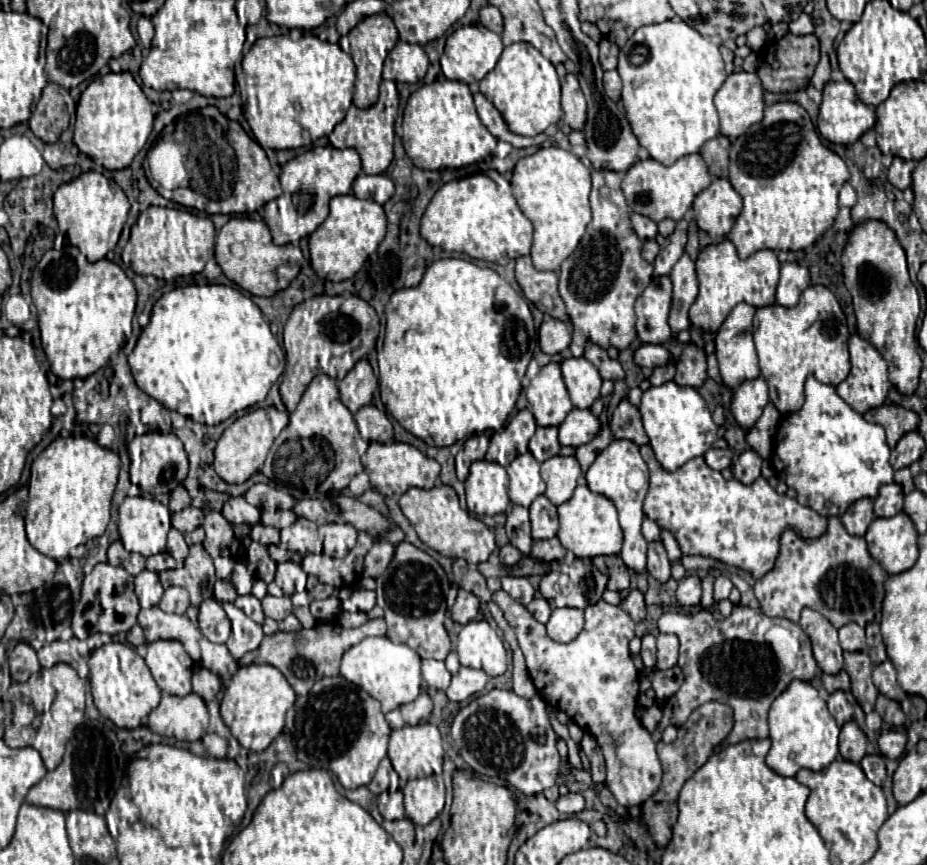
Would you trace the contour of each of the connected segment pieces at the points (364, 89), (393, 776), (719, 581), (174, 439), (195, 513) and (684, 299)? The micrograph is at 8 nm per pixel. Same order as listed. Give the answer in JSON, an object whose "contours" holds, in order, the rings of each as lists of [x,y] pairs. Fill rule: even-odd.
{"contours":[[[[374,14],[364,18],[356,28],[352,28],[352,32],[340,38],[340,47],[354,58],[356,64],[354,104],[358,108],[368,108],[378,100],[378,86],[382,82],[382,64],[388,50],[392,50],[396,42],[398,42],[396,26],[388,14]]],[[[386,756],[381,761],[376,776],[372,778],[372,782],[367,787],[374,796],[384,791],[395,792],[400,788],[399,779],[399,775],[394,770],[391,761],[388,760],[388,756]]],[[[718,576],[718,578],[714,580],[714,600],[716,600],[716,602],[726,600],[728,594],[730,594],[730,590],[732,590],[732,582],[730,582],[730,578],[726,578],[726,576]]],[[[148,431],[148,434],[136,436],[127,445],[130,457],[129,476],[134,485],[138,485],[148,494],[170,494],[180,486],[188,474],[188,456],[180,438],[172,432]]],[[[188,506],[180,512],[172,512],[172,526],[182,534],[196,530],[198,526],[202,526],[202,522],[204,522],[204,512],[200,508]]],[[[682,254],[682,258],[672,268],[670,278],[674,282],[674,300],[672,300],[672,310],[670,310],[670,328],[672,328],[672,334],[676,336],[676,332],[686,330],[690,326],[688,310],[690,310],[692,302],[698,296],[696,270],[694,270],[694,262],[690,260],[688,254]]]]}

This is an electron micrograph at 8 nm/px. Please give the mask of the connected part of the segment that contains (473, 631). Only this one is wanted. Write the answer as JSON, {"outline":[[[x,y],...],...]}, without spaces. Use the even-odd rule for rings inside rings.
{"outline":[[[472,620],[462,626],[456,654],[462,666],[484,670],[488,676],[500,676],[506,670],[506,650],[502,638],[486,620]]]}

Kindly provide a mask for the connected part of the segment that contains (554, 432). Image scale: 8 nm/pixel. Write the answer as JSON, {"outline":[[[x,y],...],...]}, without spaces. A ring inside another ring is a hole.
{"outline":[[[538,428],[536,434],[530,440],[530,452],[538,462],[544,462],[560,452],[560,442],[558,442],[558,428]]]}

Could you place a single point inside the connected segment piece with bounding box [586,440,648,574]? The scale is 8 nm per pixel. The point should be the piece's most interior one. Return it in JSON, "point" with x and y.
{"point":[620,473]}

